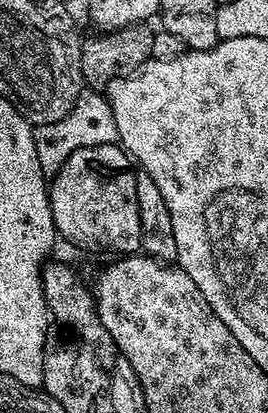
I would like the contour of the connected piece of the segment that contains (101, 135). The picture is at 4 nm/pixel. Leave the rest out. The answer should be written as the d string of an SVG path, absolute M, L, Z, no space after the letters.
M84 87L78 93L69 114L55 123L38 125L34 128L34 147L37 161L41 164L44 176L52 177L59 170L73 151L87 146L113 145L119 142L116 119L113 118L111 105L100 91Z

